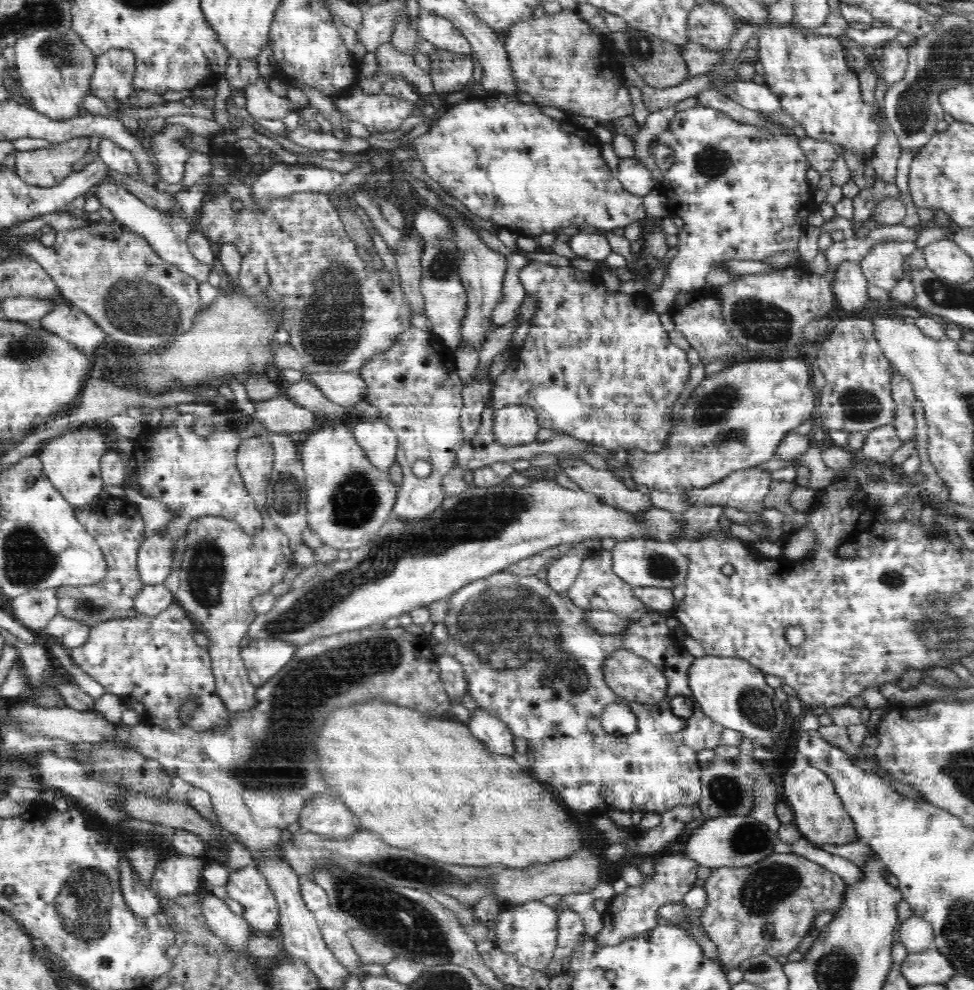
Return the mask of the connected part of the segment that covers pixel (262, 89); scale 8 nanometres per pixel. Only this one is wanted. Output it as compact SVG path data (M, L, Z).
M262 77L255 83L241 87L246 97L246 110L254 119L282 120L294 110L294 105L287 97L272 93Z

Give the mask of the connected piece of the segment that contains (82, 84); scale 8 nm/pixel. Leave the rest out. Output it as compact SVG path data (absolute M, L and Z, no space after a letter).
M71 28L66 34L60 34L55 29L34 30L32 34L19 38L15 44L16 70L22 93L32 101L32 108L52 120L70 120L79 115L79 107L84 97L89 94L90 81L94 72L95 54L81 41L81 38Z

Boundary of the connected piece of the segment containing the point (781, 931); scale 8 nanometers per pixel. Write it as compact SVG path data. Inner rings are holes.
M774 851L770 856L751 866L714 869L703 887L706 904L699 911L701 916L699 922L705 929L705 934L716 944L719 964L722 970L728 973L732 968L737 968L743 960L760 955L788 956L794 949L798 949L804 936L814 928L813 924L818 915L826 911L832 913L839 911L847 886L838 874L826 871L824 867L804 856Z

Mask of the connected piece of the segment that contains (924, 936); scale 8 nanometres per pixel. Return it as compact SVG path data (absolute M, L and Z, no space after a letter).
M914 914L899 925L897 932L897 939L904 944L908 953L919 953L930 949L935 939L933 926Z

